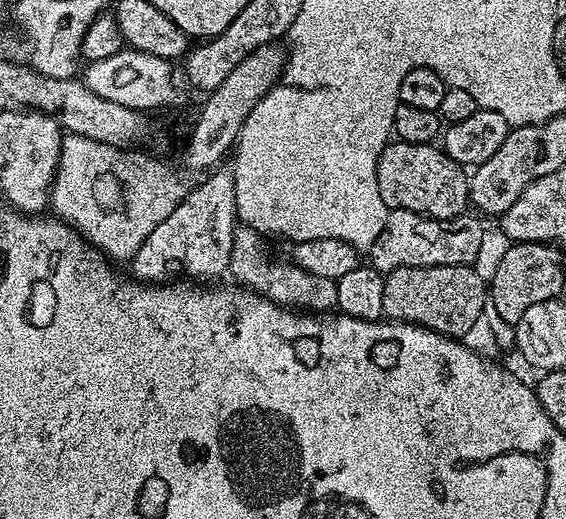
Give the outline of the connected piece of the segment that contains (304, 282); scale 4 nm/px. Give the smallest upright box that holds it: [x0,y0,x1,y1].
[228,224,337,312]

